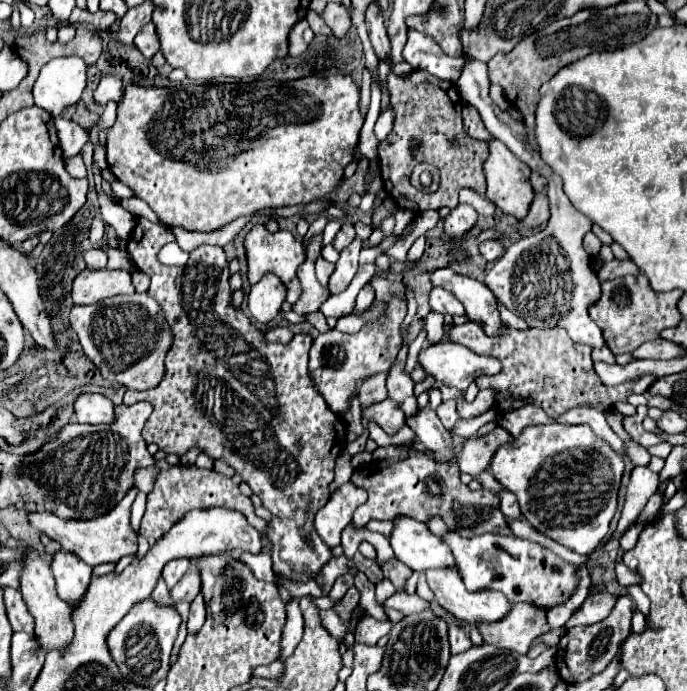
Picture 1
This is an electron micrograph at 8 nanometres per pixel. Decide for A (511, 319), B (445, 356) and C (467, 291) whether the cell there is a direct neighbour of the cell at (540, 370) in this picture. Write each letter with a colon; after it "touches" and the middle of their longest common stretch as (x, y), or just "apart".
A: touches (518, 329)
B: touches (480, 354)
C: touches (483, 329)

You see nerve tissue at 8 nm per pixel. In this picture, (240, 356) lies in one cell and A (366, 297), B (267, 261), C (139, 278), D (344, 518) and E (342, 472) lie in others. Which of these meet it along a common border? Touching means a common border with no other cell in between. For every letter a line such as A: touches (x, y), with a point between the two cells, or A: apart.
A: apart
B: apart
C: touches (147, 275)
D: touches (315, 526)
E: touches (334, 471)

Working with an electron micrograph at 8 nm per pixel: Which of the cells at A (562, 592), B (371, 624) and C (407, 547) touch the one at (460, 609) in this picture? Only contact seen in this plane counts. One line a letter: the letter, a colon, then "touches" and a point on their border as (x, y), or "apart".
A: touches (482, 590)
B: apart
C: touches (439, 568)

